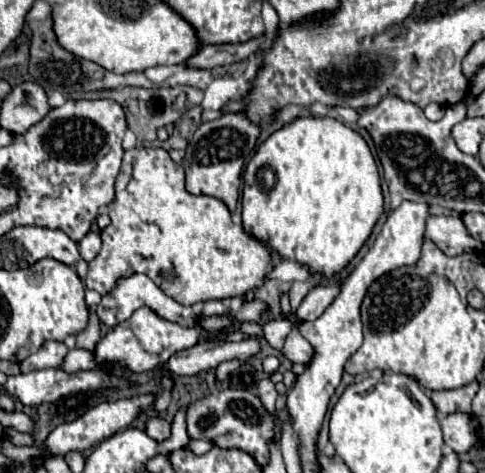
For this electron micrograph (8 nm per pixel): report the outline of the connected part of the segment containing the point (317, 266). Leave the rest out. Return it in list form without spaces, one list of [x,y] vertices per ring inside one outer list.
[[[299,117],[295,119],[293,123],[285,125],[283,129],[279,129],[277,133],[273,133],[269,139],[265,139],[257,153],[253,155],[253,159],[249,161],[249,165],[245,167],[245,175],[243,175],[243,197],[241,197],[241,207],[243,207],[243,229],[245,233],[249,233],[251,237],[255,237],[257,241],[261,241],[265,247],[269,247],[269,251],[277,253],[283,261],[295,261],[295,263],[301,263],[303,267],[309,269],[311,275],[321,275],[321,277],[333,277],[337,273],[341,273],[349,263],[351,259],[359,253],[359,249],[365,245],[365,241],[369,239],[377,219],[381,217],[383,213],[383,195],[381,195],[381,183],[379,183],[379,171],[377,171],[377,165],[375,165],[375,159],[365,143],[365,139],[349,129],[347,125],[343,125],[341,121],[337,119],[329,119],[329,117],[323,117],[323,119],[317,119],[317,117]]]

